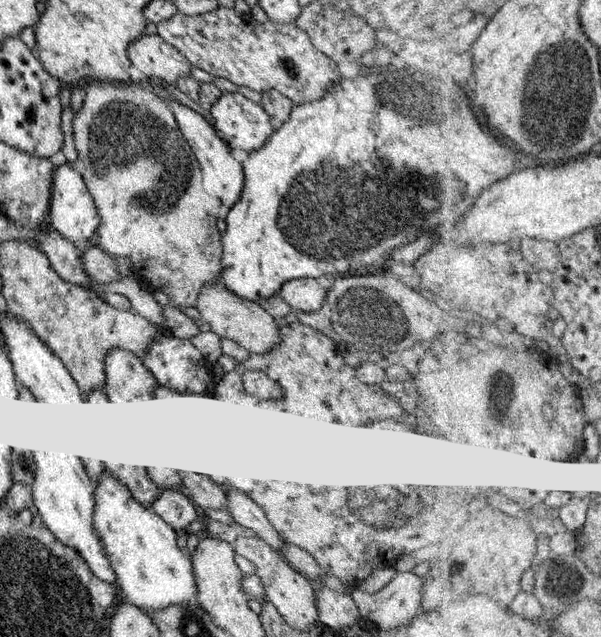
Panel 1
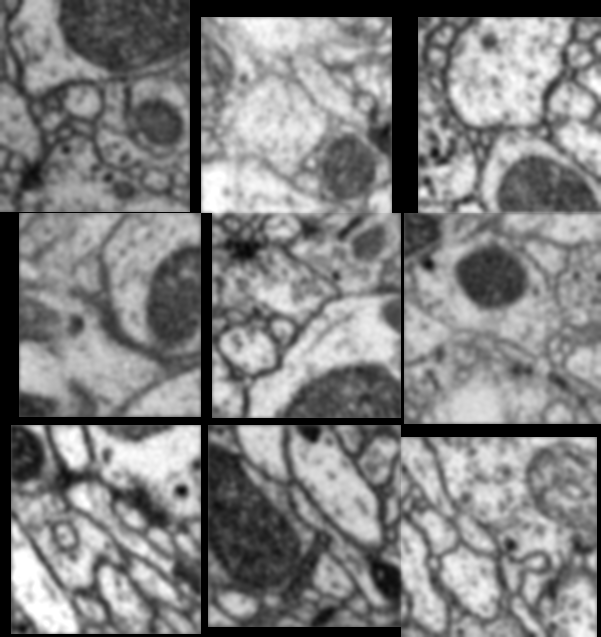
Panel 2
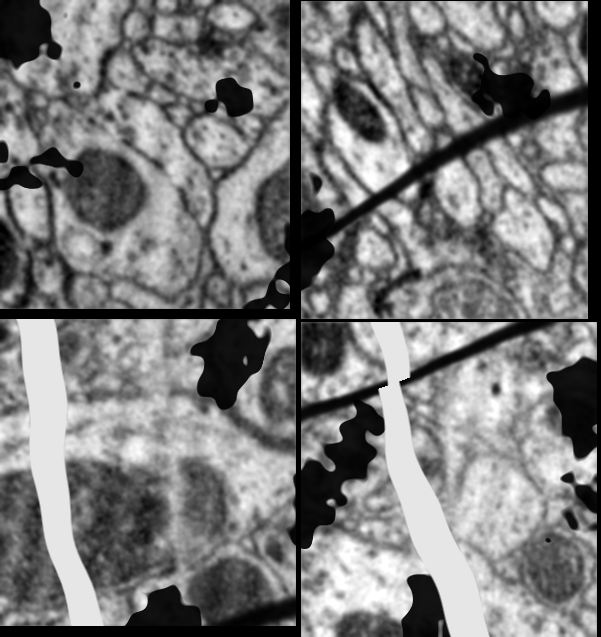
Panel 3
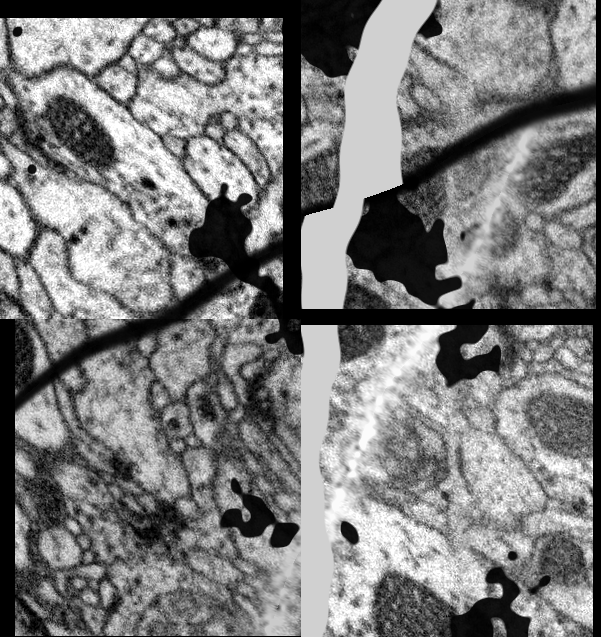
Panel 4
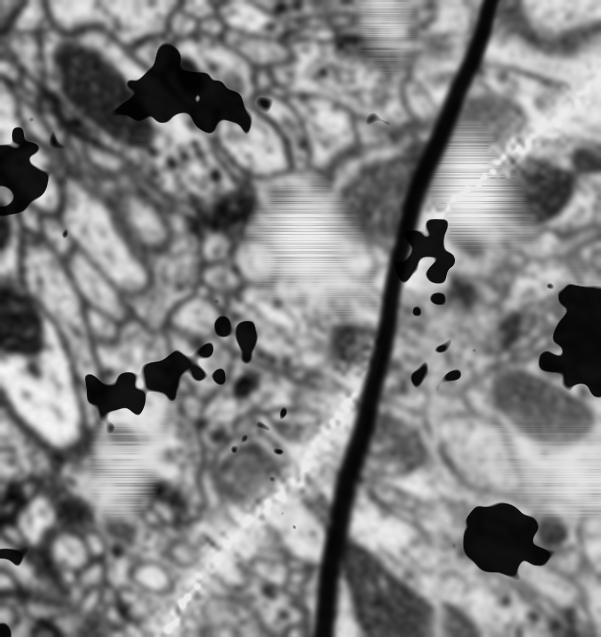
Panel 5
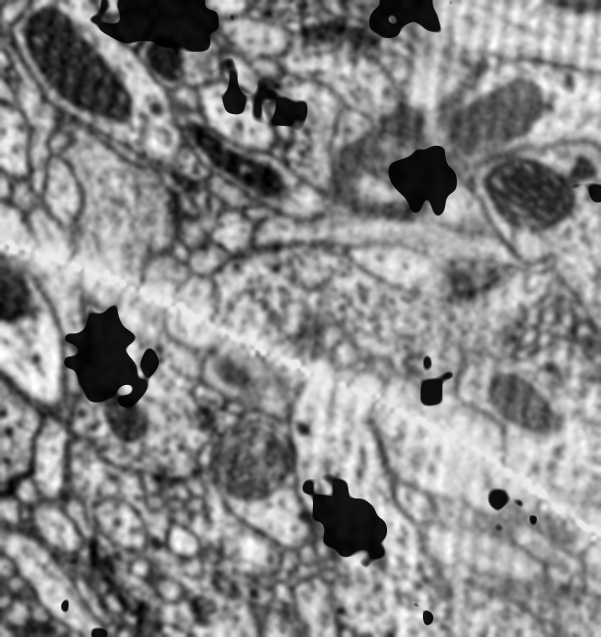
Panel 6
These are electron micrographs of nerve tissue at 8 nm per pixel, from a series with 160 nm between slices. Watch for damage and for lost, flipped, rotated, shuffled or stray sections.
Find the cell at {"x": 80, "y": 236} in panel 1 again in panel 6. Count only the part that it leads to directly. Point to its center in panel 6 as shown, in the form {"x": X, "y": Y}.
{"x": 4, "y": 144}

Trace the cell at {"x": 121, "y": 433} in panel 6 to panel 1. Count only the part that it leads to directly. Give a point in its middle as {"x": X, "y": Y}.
{"x": 218, "y": 589}

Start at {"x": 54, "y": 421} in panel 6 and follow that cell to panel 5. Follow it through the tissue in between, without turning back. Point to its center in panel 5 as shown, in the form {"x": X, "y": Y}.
{"x": 34, "y": 519}

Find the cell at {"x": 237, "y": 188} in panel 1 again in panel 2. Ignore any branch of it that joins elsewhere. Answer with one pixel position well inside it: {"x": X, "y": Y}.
{"x": 595, "y": 151}

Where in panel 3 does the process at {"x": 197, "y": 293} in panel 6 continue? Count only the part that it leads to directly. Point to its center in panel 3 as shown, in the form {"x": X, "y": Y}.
{"x": 426, "y": 19}

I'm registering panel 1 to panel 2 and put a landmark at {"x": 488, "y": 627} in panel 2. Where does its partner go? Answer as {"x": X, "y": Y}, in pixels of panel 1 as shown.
{"x": 291, "y": 624}

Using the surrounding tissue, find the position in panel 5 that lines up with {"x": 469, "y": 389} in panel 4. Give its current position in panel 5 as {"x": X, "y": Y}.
{"x": 454, "y": 386}

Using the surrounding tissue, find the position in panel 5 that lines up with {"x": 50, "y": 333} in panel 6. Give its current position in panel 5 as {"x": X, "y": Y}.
{"x": 40, "y": 338}

